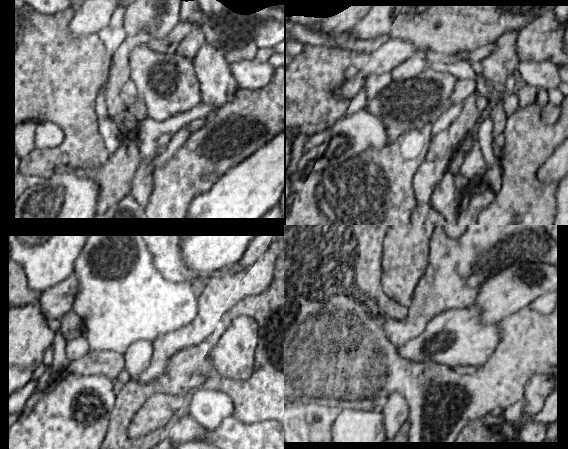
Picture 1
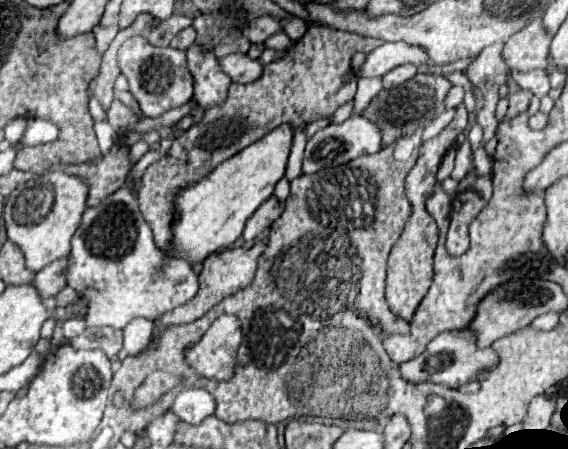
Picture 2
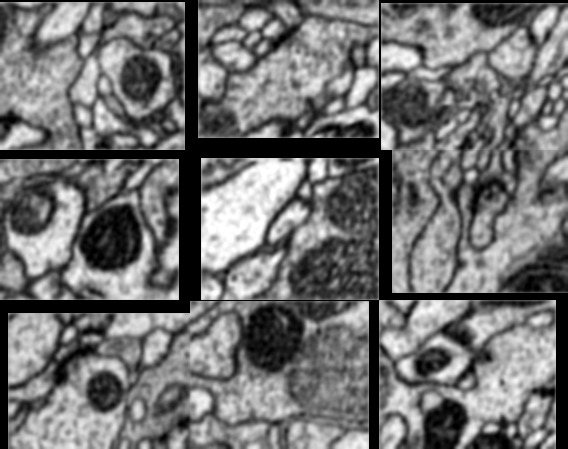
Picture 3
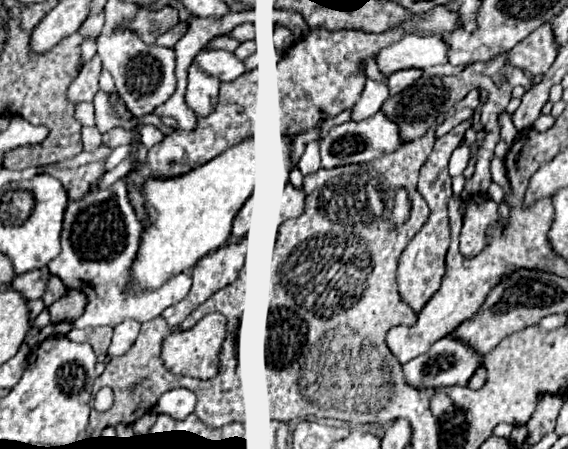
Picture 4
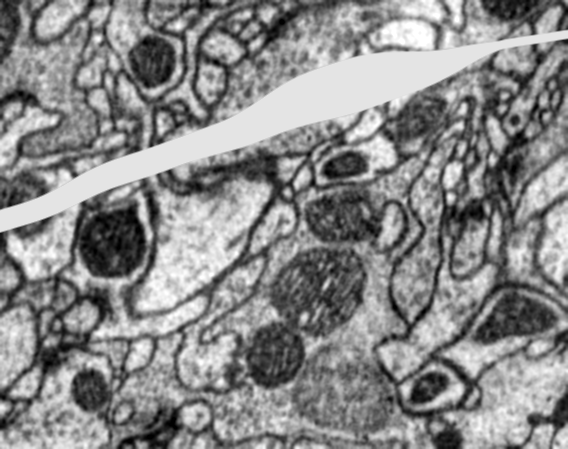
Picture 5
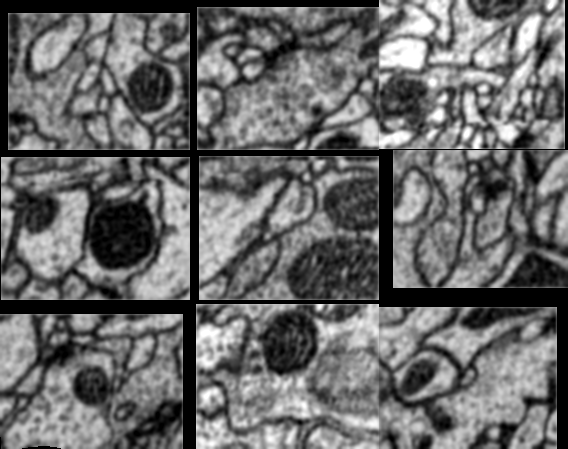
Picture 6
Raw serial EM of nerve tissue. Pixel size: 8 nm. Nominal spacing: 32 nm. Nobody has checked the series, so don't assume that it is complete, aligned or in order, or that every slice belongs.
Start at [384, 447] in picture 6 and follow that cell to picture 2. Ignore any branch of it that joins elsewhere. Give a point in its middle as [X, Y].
[396, 434]

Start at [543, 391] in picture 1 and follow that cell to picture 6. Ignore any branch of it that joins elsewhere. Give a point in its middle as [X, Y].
[527, 436]

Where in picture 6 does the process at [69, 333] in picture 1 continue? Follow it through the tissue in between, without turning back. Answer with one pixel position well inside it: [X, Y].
[74, 288]

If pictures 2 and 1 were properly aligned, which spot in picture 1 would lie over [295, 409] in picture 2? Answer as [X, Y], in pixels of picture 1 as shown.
[291, 390]

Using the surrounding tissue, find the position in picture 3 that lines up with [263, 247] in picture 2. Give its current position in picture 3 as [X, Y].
[286, 253]

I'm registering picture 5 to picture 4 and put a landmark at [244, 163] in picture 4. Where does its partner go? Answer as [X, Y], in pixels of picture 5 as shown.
[261, 179]

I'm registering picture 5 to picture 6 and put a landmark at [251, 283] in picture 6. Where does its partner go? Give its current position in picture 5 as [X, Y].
[233, 298]

